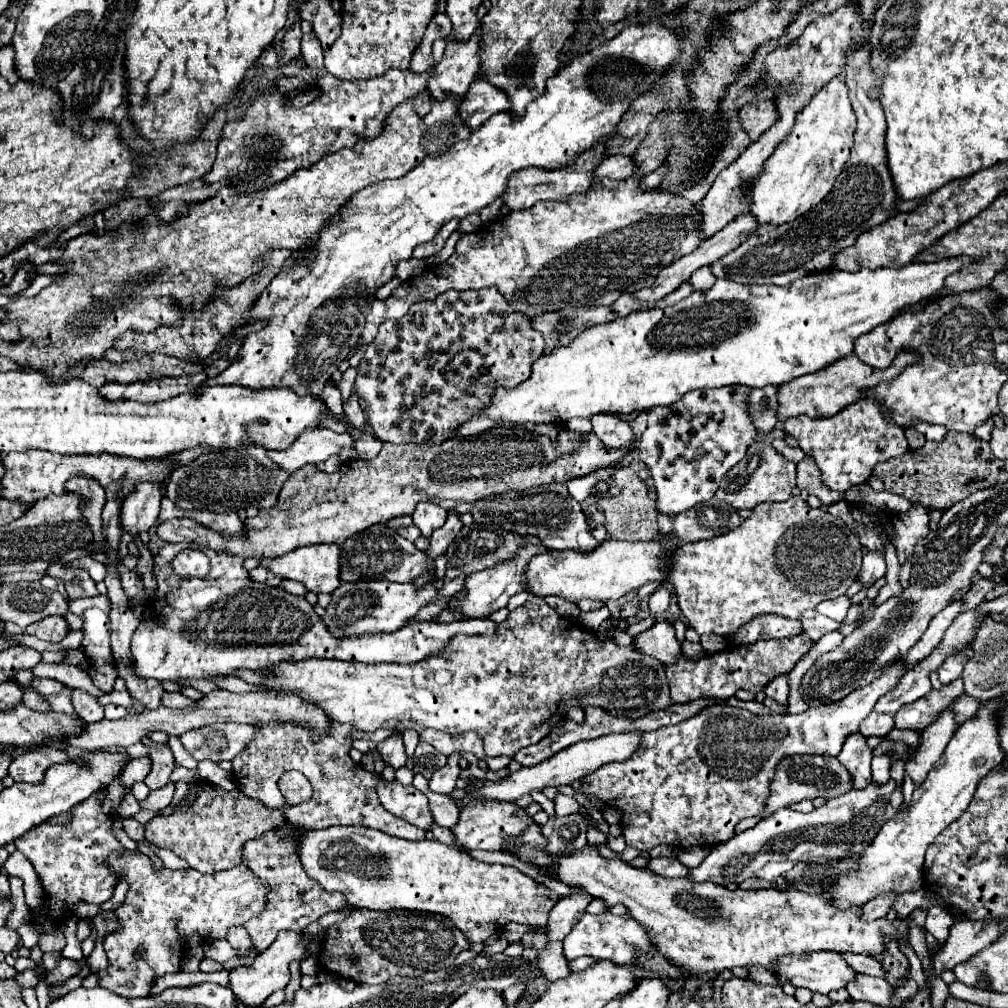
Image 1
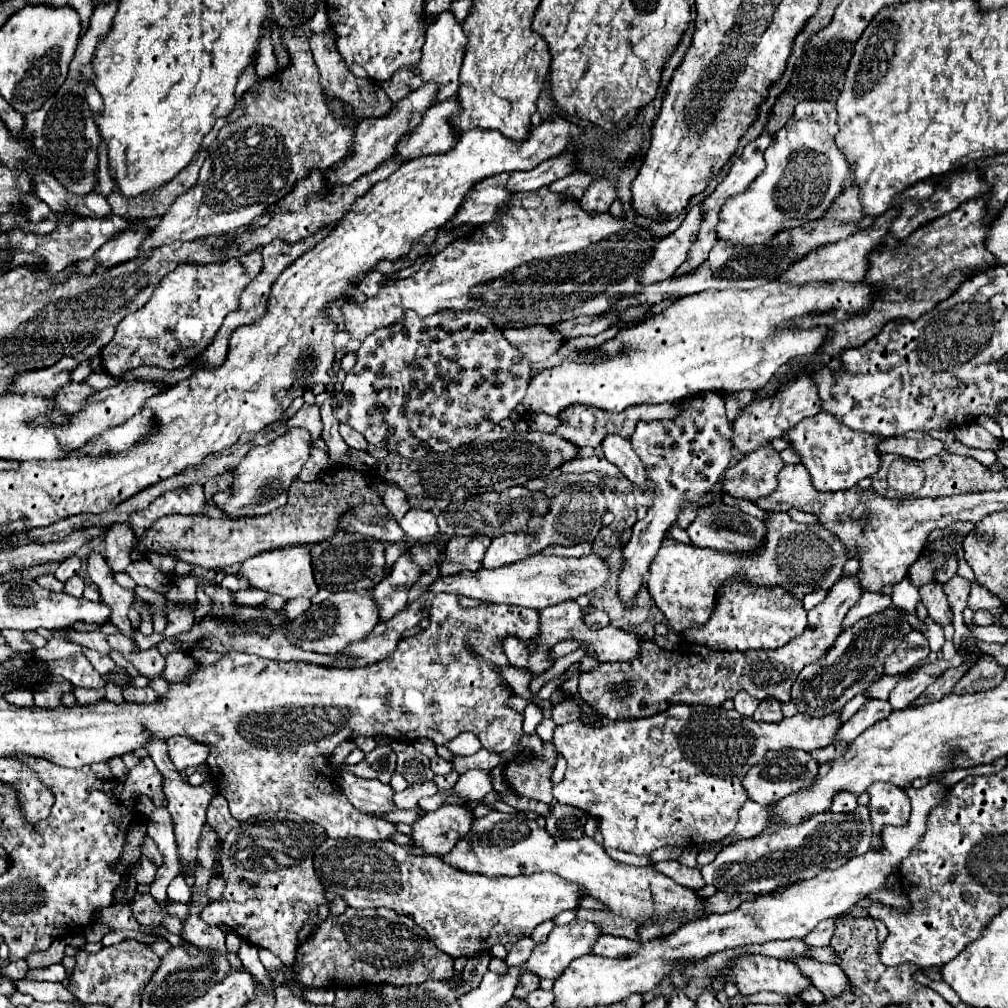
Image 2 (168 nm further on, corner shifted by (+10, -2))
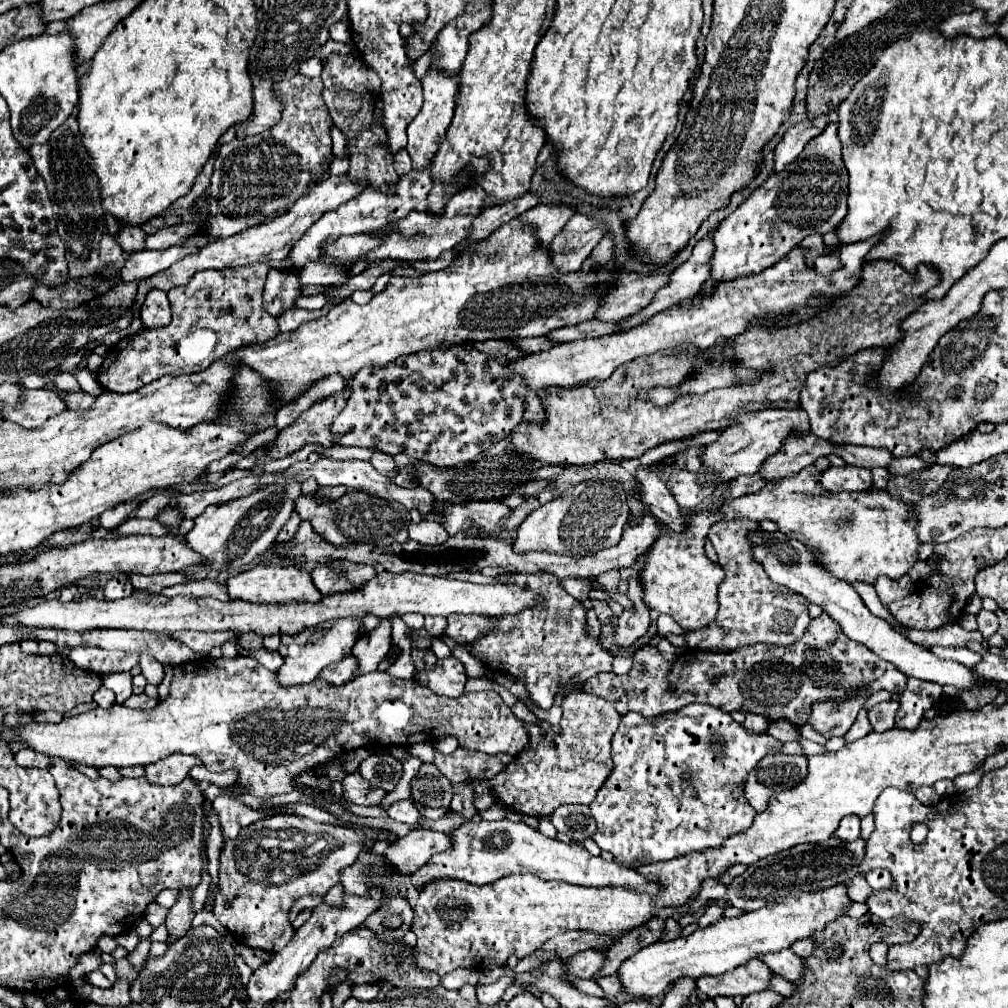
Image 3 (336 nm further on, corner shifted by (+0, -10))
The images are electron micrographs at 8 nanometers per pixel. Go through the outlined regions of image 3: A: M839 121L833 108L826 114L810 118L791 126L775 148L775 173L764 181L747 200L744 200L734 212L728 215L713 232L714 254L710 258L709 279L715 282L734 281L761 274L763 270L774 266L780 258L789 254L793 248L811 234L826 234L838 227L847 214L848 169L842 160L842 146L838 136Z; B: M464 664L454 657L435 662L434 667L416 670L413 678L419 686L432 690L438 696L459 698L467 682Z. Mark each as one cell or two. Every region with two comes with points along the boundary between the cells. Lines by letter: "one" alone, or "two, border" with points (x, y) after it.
A: two, border (836, 124), (830, 123), (798, 155), (783, 168), (775, 172)
B: one

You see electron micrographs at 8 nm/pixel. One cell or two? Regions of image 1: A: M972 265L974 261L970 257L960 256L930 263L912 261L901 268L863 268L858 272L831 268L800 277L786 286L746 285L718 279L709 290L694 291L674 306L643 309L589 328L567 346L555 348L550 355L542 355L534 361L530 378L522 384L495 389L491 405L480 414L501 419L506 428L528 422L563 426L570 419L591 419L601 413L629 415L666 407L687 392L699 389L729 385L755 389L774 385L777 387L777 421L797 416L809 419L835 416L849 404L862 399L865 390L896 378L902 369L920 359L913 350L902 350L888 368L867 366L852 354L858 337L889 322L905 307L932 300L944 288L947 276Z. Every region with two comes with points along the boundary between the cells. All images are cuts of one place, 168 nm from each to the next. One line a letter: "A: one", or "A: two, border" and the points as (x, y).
A: two, border (851, 354), (846, 354), (819, 370), (810, 371), (807, 374), (800, 375), (776, 386)

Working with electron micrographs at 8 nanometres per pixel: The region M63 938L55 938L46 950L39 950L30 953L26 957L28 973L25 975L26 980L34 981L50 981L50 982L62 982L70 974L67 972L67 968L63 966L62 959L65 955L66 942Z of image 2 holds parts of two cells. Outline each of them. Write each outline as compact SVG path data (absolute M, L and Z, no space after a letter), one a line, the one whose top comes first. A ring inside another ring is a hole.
M55 938L50 944L49 948L46 950L39 950L30 953L26 957L27 965L30 969L46 968L48 966L53 966L54 964L61 964L62 959L65 955L66 942L63 938Z
M62 963L46 968L28 969L27 972L25 979L34 981L62 982L62 980L70 977L67 968Z

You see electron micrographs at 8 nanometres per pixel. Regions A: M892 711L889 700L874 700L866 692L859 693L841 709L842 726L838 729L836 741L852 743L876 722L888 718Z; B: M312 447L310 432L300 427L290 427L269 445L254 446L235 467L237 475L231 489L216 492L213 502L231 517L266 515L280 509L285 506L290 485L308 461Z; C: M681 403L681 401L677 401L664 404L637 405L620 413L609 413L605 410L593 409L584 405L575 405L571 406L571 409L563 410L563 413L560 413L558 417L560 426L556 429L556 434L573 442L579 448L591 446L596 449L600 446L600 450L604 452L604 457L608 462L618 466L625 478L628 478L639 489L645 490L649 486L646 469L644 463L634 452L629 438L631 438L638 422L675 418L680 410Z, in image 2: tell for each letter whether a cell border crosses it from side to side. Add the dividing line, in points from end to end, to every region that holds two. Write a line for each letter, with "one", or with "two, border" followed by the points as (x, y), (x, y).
A: two, border (873, 699), (864, 703), (842, 723)
B: one
C: two, border (628, 439), (622, 435), (609, 433), (599, 445)

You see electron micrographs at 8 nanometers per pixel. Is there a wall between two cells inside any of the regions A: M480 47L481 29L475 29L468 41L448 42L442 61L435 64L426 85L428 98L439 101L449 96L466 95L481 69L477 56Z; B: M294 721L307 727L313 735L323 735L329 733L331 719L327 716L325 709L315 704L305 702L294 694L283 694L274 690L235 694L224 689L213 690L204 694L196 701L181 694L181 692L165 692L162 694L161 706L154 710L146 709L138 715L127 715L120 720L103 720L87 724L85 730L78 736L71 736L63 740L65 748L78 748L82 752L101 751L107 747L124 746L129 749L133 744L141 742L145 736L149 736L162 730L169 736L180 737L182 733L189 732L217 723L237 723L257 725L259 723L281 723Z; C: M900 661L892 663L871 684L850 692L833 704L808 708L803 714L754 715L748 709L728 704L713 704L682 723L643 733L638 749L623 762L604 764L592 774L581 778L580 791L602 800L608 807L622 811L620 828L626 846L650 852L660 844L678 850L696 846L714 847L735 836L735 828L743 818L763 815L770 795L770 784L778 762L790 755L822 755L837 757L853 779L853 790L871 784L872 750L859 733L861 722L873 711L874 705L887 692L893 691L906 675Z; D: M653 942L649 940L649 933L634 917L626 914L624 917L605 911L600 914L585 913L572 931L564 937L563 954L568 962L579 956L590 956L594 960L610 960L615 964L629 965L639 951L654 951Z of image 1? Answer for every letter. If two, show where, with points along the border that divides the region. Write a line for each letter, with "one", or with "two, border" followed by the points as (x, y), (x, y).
A: one
B: two, border (195, 701), (191, 706), (179, 708), (161, 705)
C: two, border (858, 733), (851, 733), (845, 739), (837, 756)
D: one

